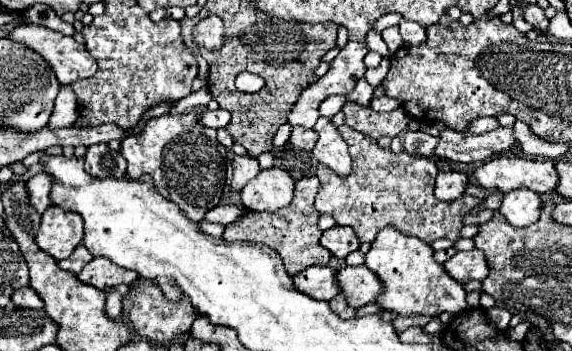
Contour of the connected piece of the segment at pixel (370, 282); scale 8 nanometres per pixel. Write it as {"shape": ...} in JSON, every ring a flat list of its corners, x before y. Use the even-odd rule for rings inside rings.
{"shape":[[345,267,337,273,337,287,341,287,341,295,345,295,349,307,361,307,373,303,381,293,381,283,375,275,365,267]]}

